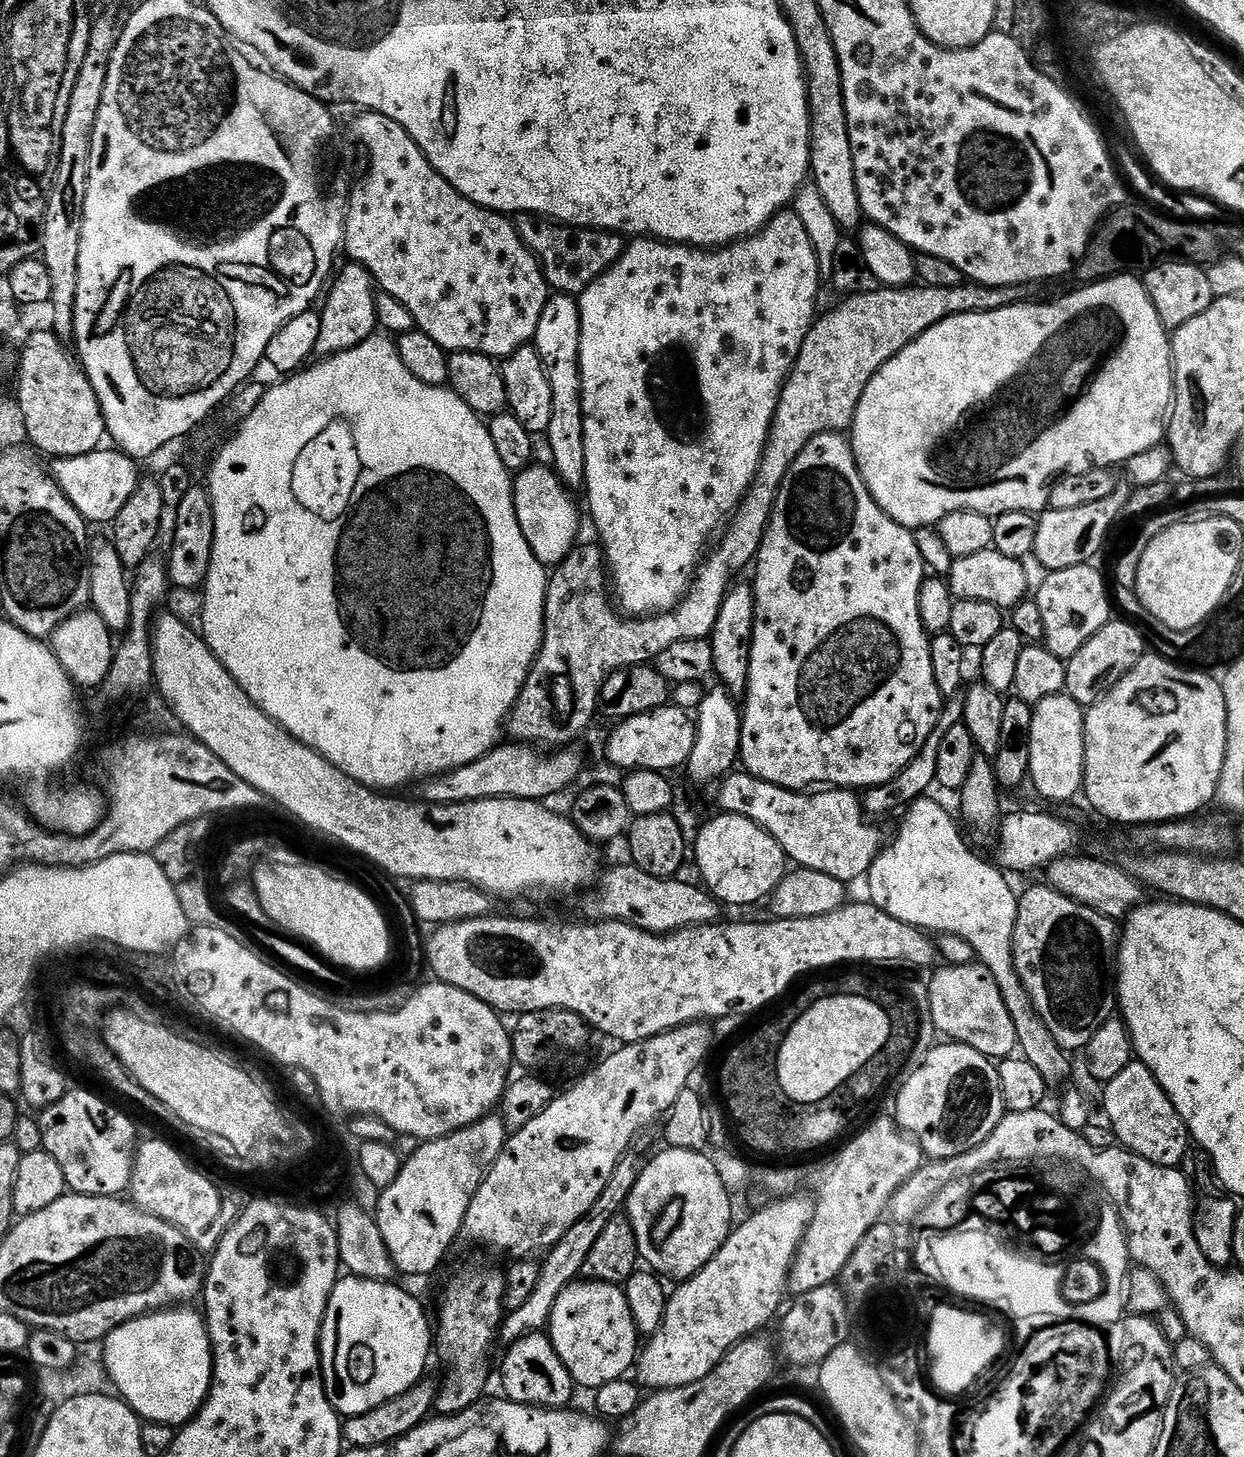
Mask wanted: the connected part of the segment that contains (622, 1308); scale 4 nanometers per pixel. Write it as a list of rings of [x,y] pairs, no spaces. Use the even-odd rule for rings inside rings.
[[[584,1279],[569,1284],[558,1294],[550,1321],[550,1339],[573,1381],[579,1387],[581,1384],[595,1390],[606,1386],[606,1382],[623,1380],[633,1371],[638,1357],[638,1333],[623,1287]]]

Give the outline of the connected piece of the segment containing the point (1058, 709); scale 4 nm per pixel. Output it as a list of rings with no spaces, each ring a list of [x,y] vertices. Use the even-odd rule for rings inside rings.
[[[1067,694],[1046,697],[1035,705],[1030,726],[1030,784],[1048,800],[1072,800],[1084,787],[1085,709]]]

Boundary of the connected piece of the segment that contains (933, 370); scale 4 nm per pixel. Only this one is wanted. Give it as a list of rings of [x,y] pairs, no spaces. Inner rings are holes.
[[[1117,274],[1107,280],[1085,283],[1080,286],[1084,288],[1053,304],[1021,302],[989,312],[959,312],[930,326],[898,355],[890,358],[870,378],[850,429],[852,453],[874,502],[878,502],[878,506],[882,506],[894,522],[913,530],[939,525],[947,515],[955,512],[977,512],[989,518],[1014,511],[1040,514],[1048,508],[1046,481],[1056,471],[1066,466],[1083,470],[1091,464],[1124,466],[1130,458],[1134,458],[1134,454],[1157,447],[1165,439],[1166,421],[1174,399],[1172,342],[1169,329],[1158,318],[1158,310],[1144,288],[1143,279],[1136,277],[1135,280],[1132,276],[1135,275]]]

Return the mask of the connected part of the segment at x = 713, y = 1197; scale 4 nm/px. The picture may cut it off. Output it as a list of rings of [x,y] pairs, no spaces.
[[[665,1147],[664,1152],[660,1152],[652,1161],[645,1163],[640,1170],[638,1182],[634,1182],[634,1190],[628,1196],[626,1205],[626,1215],[632,1221],[634,1226],[634,1234],[638,1242],[638,1250],[640,1251],[640,1259],[651,1271],[659,1274],[661,1277],[674,1280],[673,1282],[683,1282],[691,1279],[692,1276],[698,1275],[700,1271],[714,1258],[719,1252],[719,1248],[726,1242],[727,1238],[734,1229],[734,1221],[732,1222],[732,1200],[730,1190],[727,1188],[722,1179],[718,1176],[718,1171],[714,1168],[714,1162],[711,1155],[704,1152],[691,1152],[690,1150],[678,1150],[677,1148]]]

